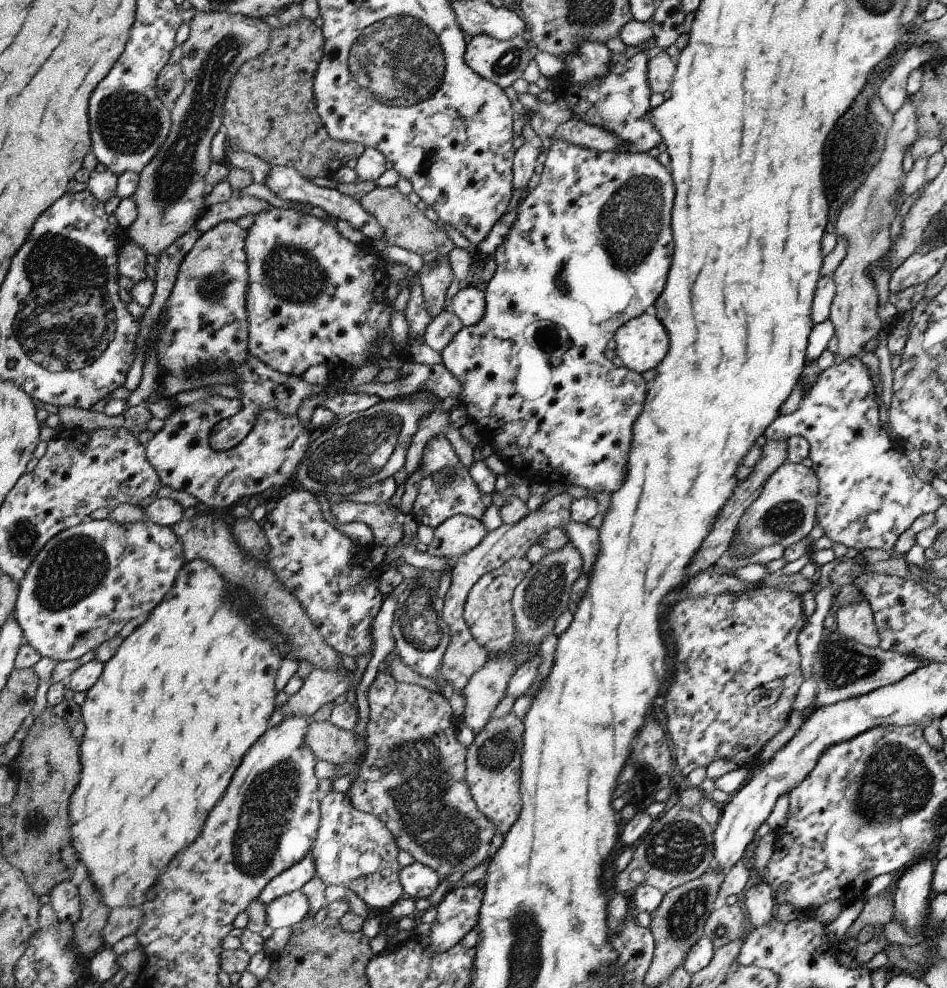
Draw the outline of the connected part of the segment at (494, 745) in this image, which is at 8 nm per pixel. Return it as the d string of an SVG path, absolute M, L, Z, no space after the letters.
M510 713L503 718L492 718L483 731L475 734L474 742L469 746L468 766L466 772L470 793L473 794L474 803L481 810L482 815L489 818L497 826L498 832L506 835L514 822L521 816L524 810L524 802L521 801L521 757L524 751L525 722Z

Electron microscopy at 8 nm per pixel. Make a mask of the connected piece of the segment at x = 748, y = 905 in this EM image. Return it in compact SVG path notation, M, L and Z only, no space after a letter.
M767 883L752 886L740 903L745 907L747 919L755 928L770 924L776 916L776 894Z

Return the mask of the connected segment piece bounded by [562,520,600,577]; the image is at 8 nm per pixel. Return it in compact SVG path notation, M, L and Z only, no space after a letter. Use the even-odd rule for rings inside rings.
M570 520L570 522L566 522L566 526L562 530L570 538L570 543L576 545L582 556L585 557L585 574L589 577L592 566L596 562L596 556L600 552L598 529Z

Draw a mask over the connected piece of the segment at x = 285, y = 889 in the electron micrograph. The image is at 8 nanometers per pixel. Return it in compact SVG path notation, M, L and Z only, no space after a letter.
M310 853L301 861L288 868L281 875L278 875L259 896L260 902L264 904L264 908L286 894L302 889L302 886L309 882L314 877L314 858Z

